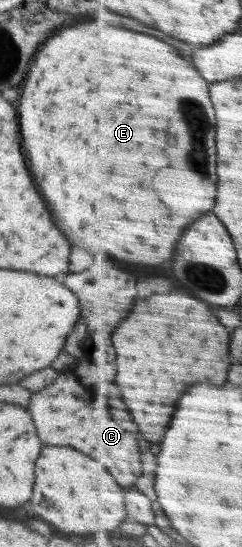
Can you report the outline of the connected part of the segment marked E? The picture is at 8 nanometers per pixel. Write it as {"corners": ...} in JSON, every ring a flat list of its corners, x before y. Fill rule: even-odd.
{"corners":[[72,22,64,25,58,35,47,39,35,53,34,65,28,71,28,77,22,87,18,121,20,121,24,155,28,157,34,181,48,203,52,221,60,227,60,231,68,237,72,245,78,245,80,249,86,249,92,255,112,255,120,261,134,263,134,265,164,265,166,261,174,259,180,237,190,227,188,223,196,223,206,213,210,213,212,207,216,205,218,183,220,183,218,149,216,149,218,119,210,97,210,83,200,75,200,71,188,59,184,59,178,53,176,47,172,47,170,43,158,37,150,37,148,33,112,27,112,25,96,25,96,23,74,25],[160,129,176,135,176,141,174,137,160,137]]}

